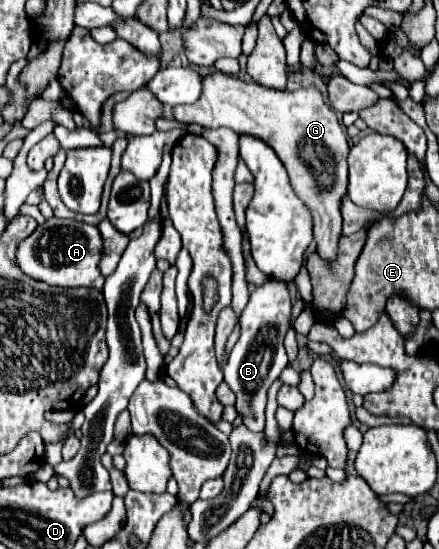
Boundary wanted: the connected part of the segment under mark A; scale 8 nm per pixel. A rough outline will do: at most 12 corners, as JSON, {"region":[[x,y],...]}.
{"region":[[53,216],[17,246],[29,278],[101,290],[97,226]]}

